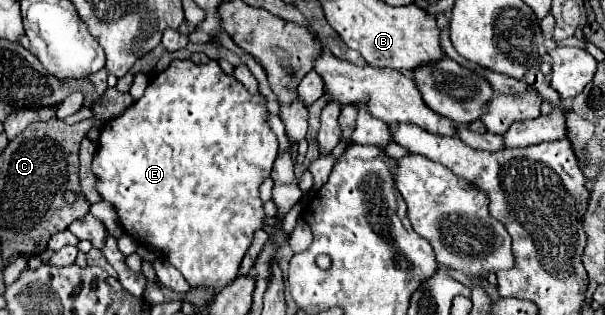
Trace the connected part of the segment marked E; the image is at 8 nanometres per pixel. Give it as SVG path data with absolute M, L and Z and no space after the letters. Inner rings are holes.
M190 59L172 61L168 65L168 69L164 69L162 73L158 73L154 77L154 81L150 81L150 85L146 87L146 93L140 101L132 103L122 115L118 115L102 125L100 137L98 137L98 151L92 161L92 173L98 179L96 191L100 193L100 201L108 201L116 209L122 228L140 245L146 246L148 243L152 247L158 247L166 255L166 259L184 275L184 279L190 285L208 285L210 289L226 287L228 283L232 283L238 277L238 267L240 267L240 261L242 261L246 249L252 243L252 235L254 235L254 231L262 229L262 219L266 217L264 209L262 209L258 187L262 185L262 181L266 177L270 177L274 159L278 155L278 139L276 139L274 131L270 129L270 125L266 123L266 115L268 115L268 109L266 109L264 97L260 93L256 93L256 95L248 93L244 89L244 85L238 85L238 81L234 81L232 75L226 75L216 61L208 61L206 65L196 65Z

